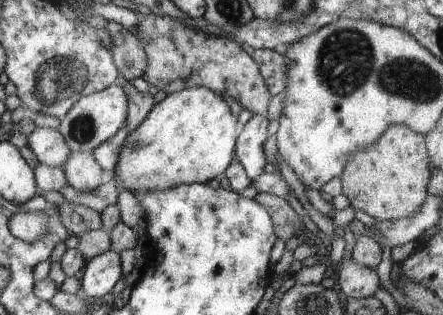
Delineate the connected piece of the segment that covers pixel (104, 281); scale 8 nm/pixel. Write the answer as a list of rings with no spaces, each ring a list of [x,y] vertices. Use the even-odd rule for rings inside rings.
[[[111,249],[92,257],[84,263],[79,275],[81,294],[100,298],[111,293],[119,279],[124,278],[120,255]]]

